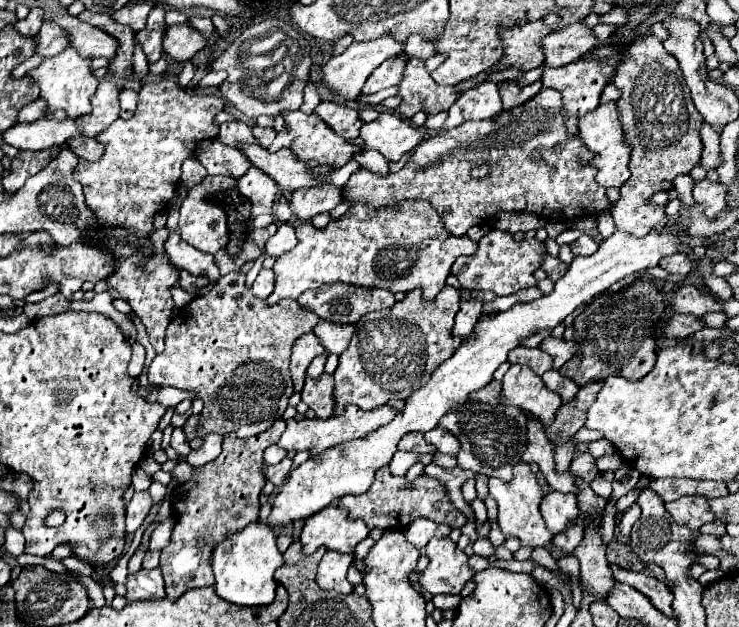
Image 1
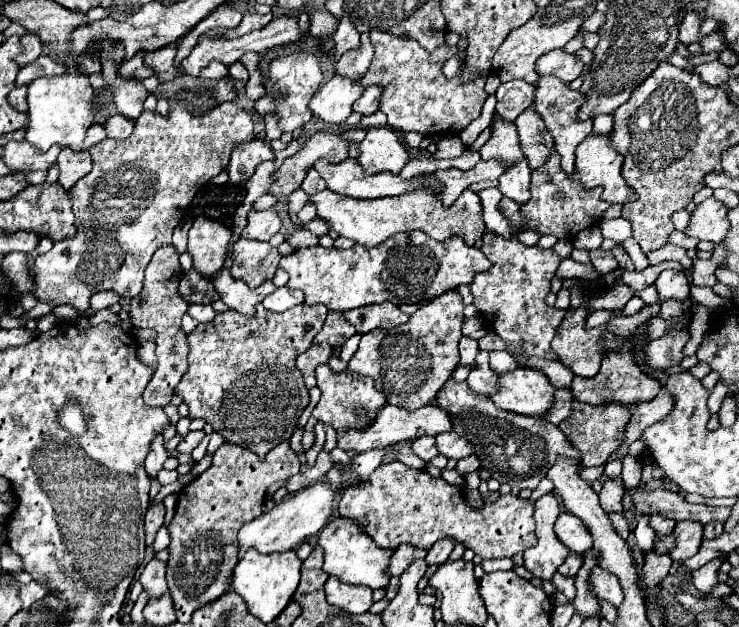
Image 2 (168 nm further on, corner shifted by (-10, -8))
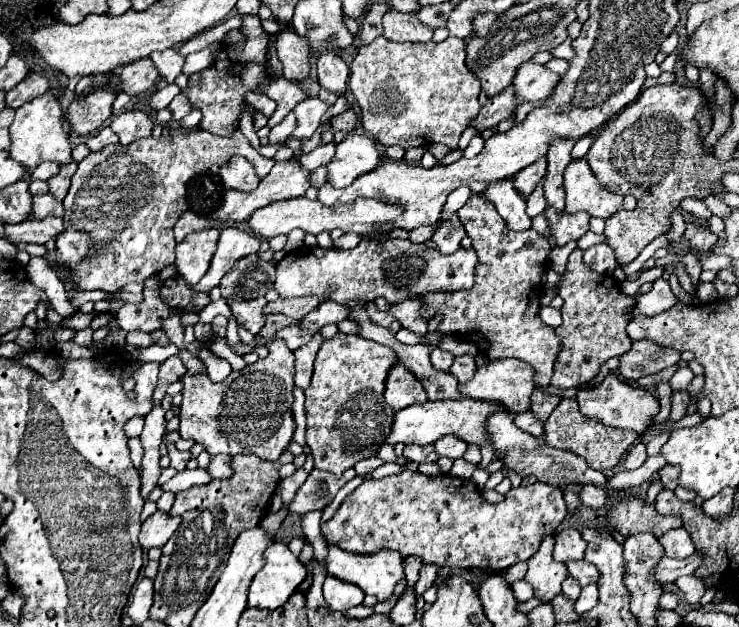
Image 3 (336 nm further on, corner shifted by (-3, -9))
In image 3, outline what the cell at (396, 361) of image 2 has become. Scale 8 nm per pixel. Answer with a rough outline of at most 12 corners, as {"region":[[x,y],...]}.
{"region":[[404,365],[386,377],[384,401],[392,409],[426,403],[426,391]]}

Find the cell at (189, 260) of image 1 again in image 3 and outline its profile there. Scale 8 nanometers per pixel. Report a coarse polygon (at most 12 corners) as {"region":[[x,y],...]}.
{"region":[[264,297],[226,301],[234,319],[258,335],[264,325]]}

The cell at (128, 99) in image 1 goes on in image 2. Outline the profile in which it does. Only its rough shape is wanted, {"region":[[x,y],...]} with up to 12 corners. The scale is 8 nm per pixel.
{"region":[[115,114],[105,122],[109,138],[125,140],[135,122]]}

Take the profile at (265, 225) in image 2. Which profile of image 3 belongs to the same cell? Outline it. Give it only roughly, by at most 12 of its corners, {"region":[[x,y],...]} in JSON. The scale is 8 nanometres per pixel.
{"region":[[224,227],[208,273],[192,289],[208,293],[238,261],[260,249],[248,229]]}

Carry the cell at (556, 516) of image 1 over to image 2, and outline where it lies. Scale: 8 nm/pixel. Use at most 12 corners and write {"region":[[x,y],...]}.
{"region":[[563,512],[555,536],[577,556],[593,546],[587,526]]}

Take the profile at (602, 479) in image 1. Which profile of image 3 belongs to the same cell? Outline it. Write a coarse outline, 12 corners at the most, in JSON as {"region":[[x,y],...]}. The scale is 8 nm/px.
{"region":[[586,484],[579,498],[586,507],[598,511],[607,502],[604,489]]}

